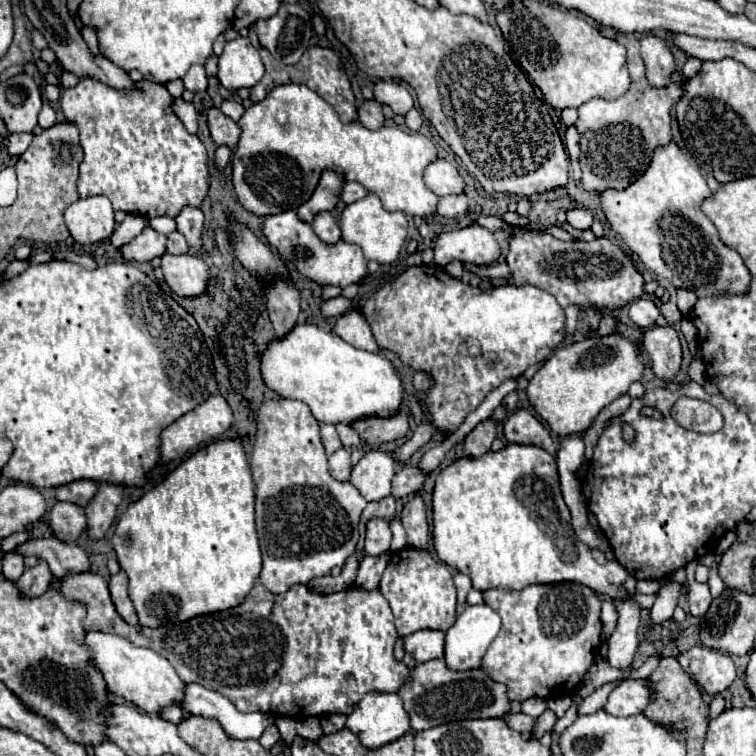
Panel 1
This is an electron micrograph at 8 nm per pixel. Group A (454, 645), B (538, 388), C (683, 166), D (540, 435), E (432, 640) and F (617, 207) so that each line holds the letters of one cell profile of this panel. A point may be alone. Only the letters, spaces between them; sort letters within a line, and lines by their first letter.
A
B
C F
D
E

